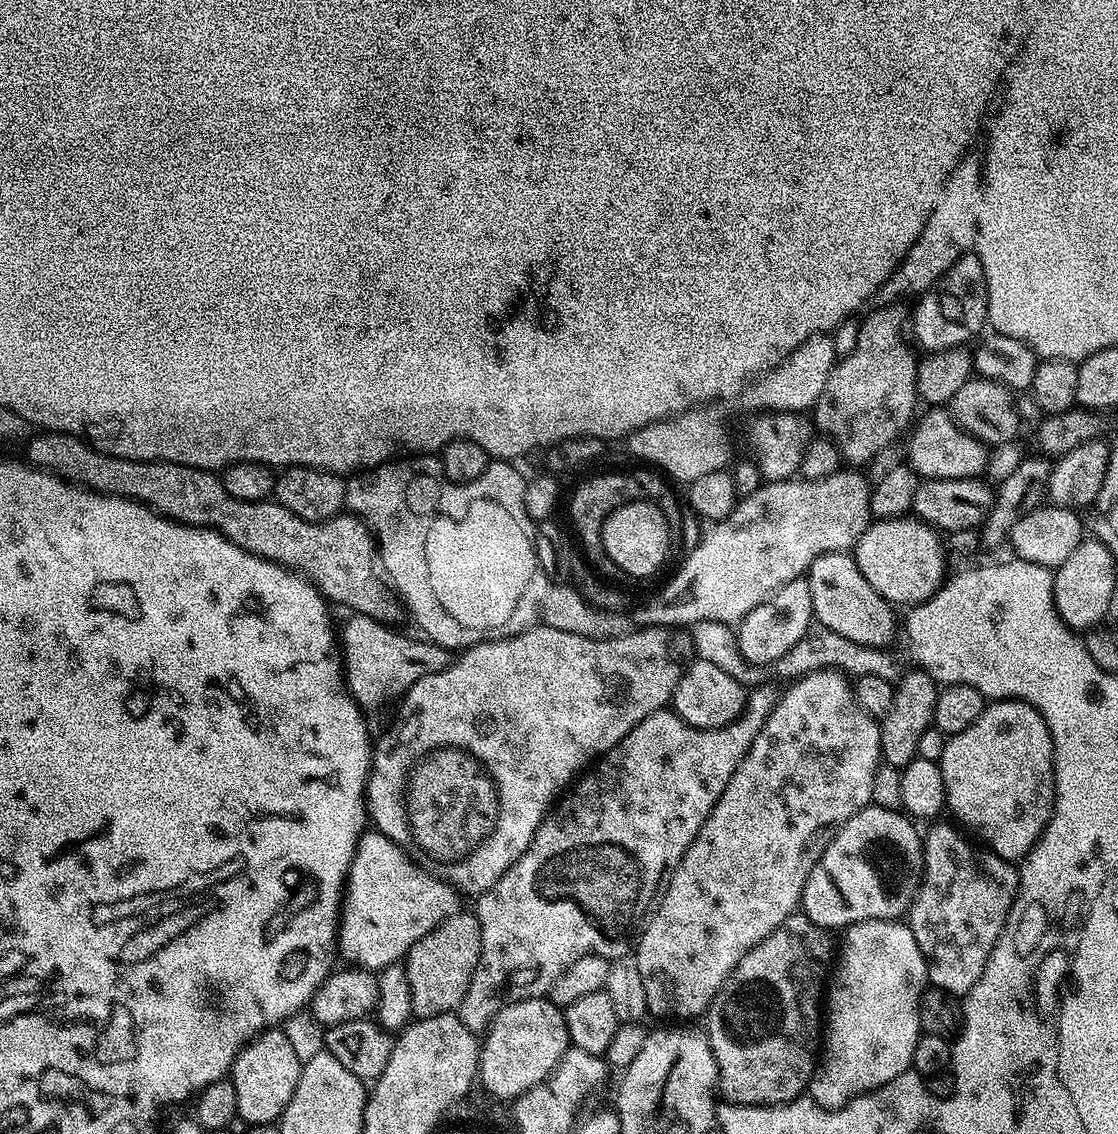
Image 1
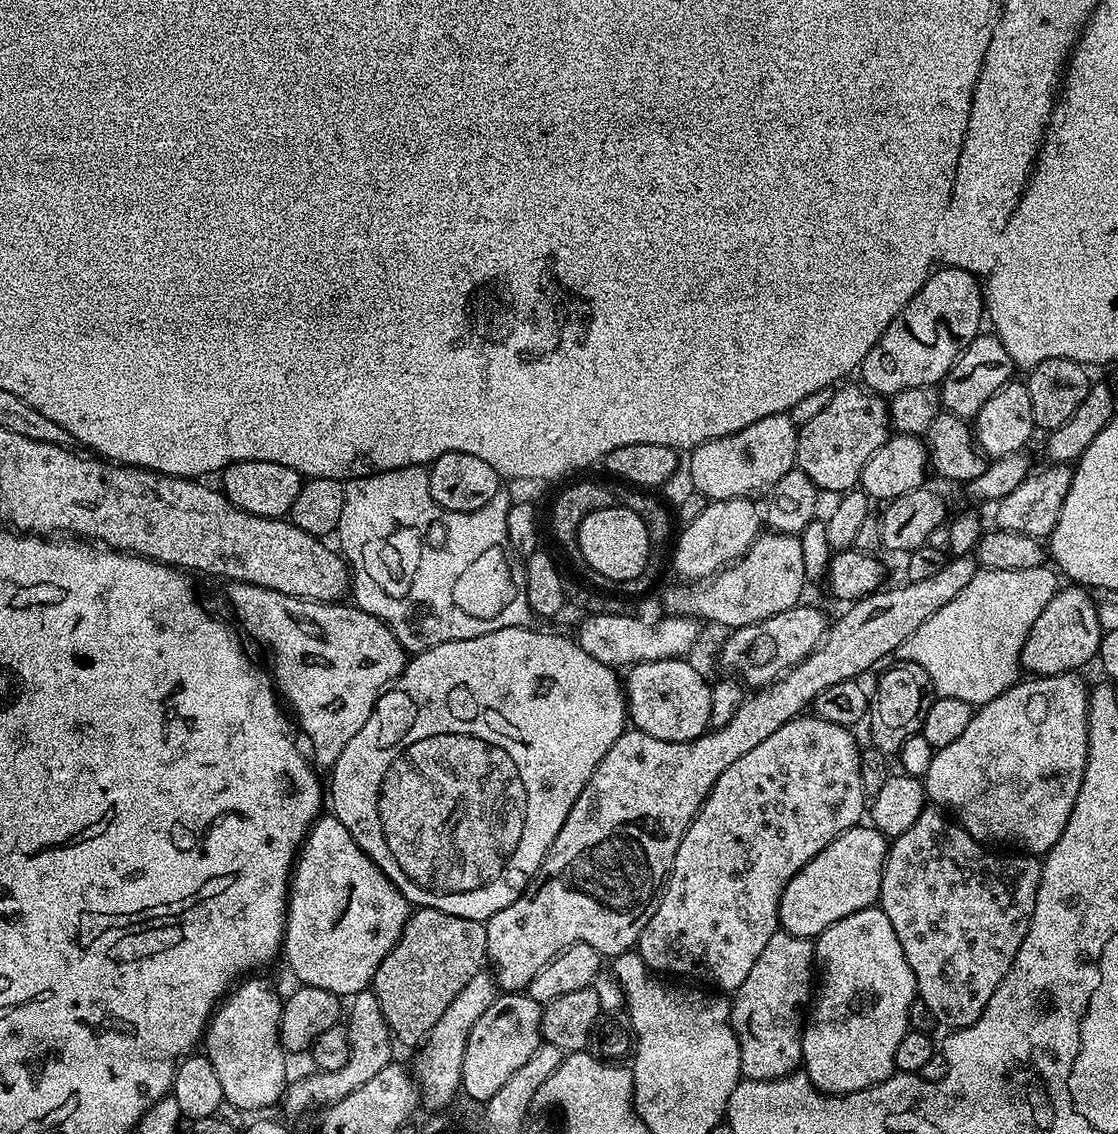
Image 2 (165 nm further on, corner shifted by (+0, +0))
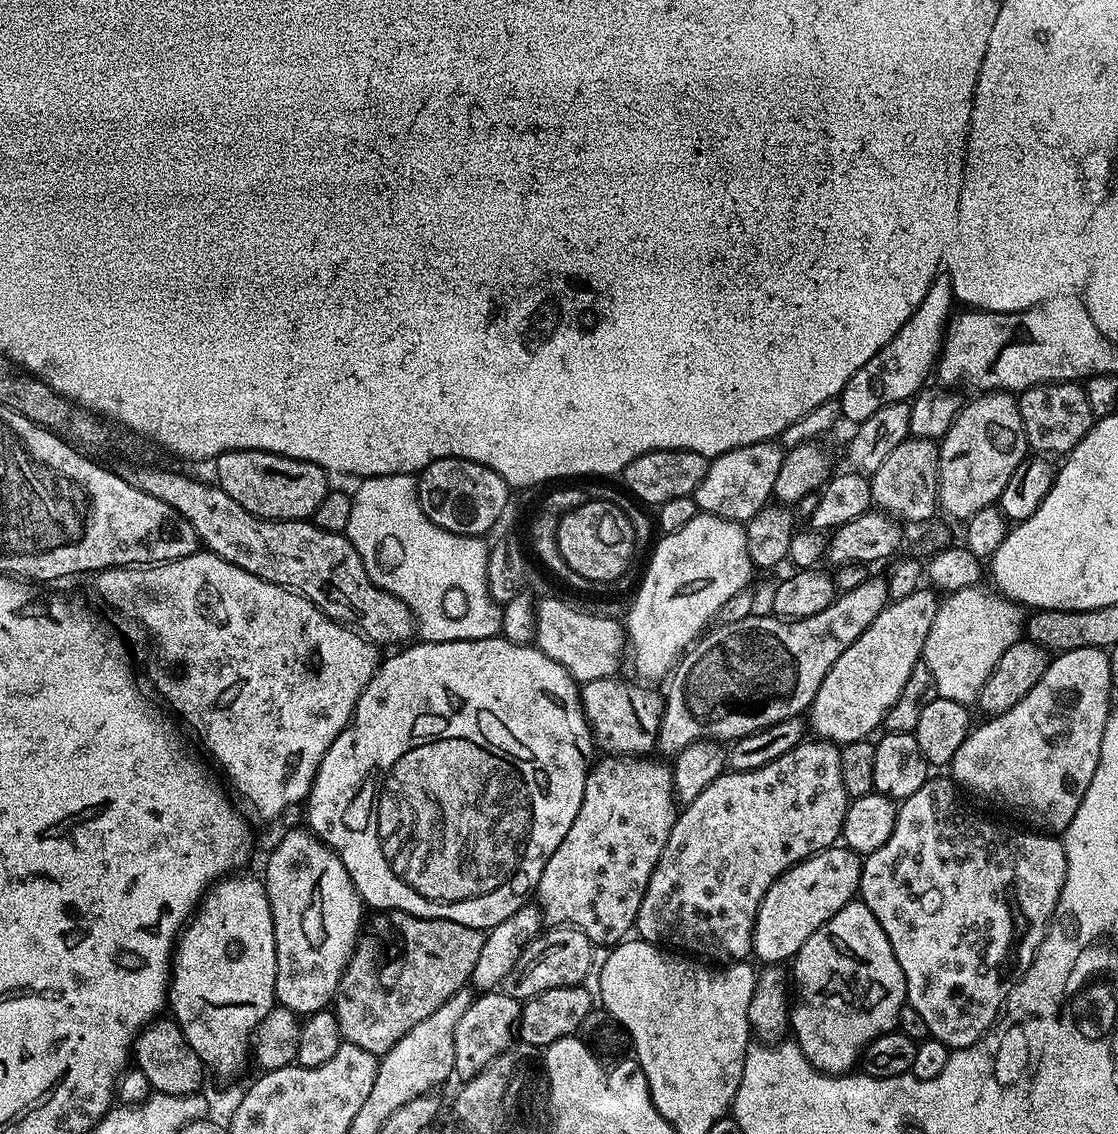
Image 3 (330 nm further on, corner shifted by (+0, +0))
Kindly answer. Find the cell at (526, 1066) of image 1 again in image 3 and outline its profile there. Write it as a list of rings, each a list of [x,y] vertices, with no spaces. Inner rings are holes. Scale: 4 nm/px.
[[[503,990],[481,992],[470,1002],[466,1014],[462,1014],[454,1030],[454,1076],[463,1082],[474,1078],[498,1054],[511,1048],[520,1023],[521,1001],[510,998]]]

